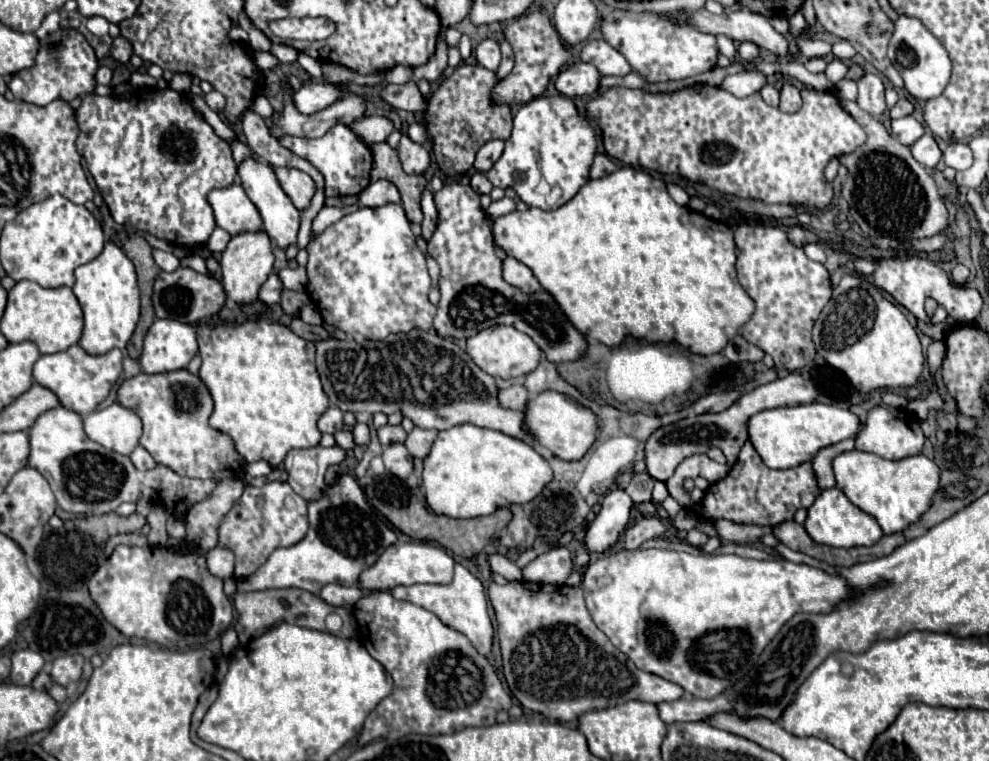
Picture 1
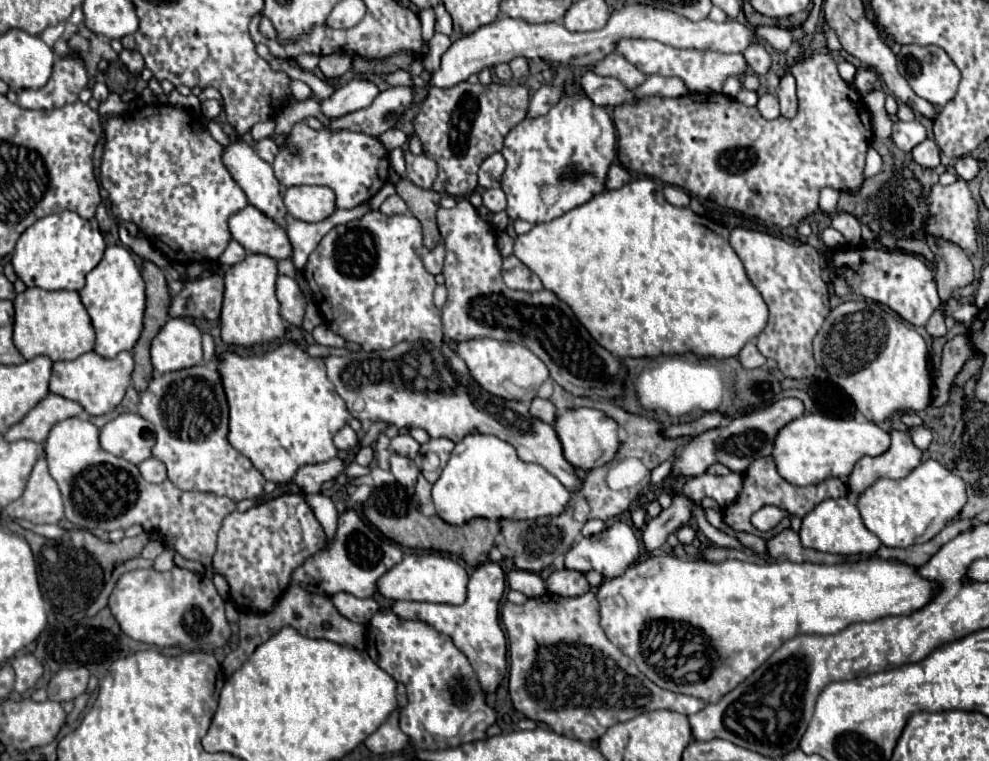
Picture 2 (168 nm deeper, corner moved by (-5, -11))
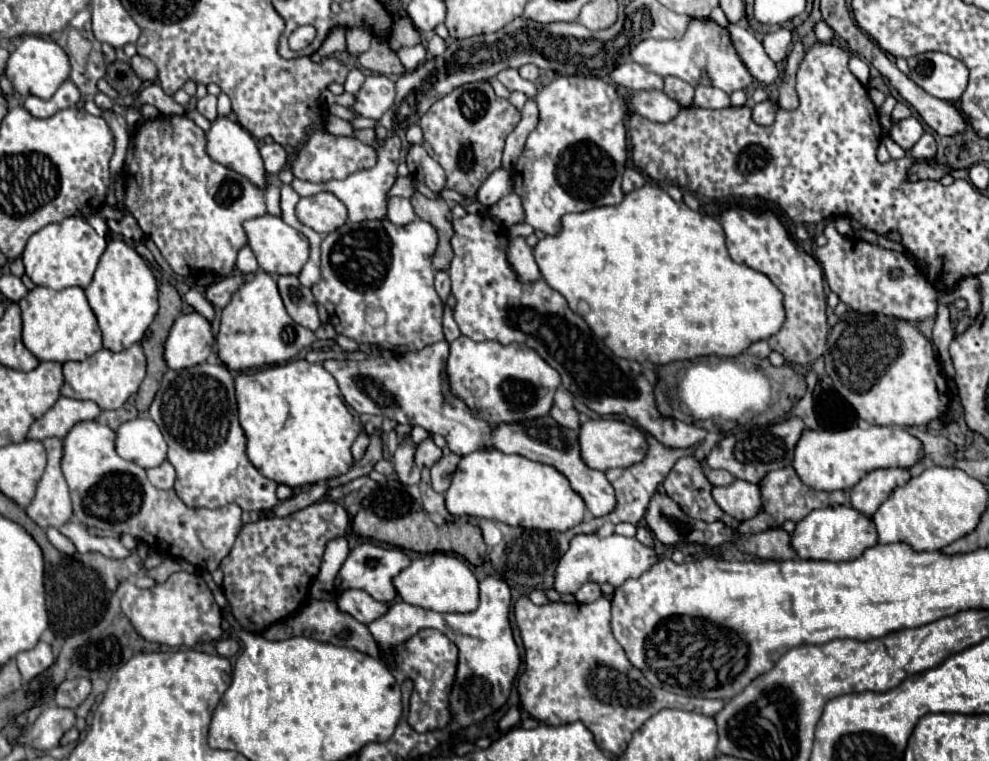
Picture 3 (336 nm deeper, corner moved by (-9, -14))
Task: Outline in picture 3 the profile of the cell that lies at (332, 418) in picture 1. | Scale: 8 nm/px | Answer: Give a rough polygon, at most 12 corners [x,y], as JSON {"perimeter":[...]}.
{"perimeter":[[359,434],[351,448],[355,462],[363,458],[369,436]]}

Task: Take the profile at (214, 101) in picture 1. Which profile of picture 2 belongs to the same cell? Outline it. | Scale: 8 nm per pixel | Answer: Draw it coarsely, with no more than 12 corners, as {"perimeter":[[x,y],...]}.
{"perimeter":[[217,99],[201,105],[207,119],[217,119],[223,111]]}

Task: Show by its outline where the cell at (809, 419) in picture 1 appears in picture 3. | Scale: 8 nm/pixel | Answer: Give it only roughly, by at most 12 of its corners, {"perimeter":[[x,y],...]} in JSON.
{"perimeter":[[905,428],[805,430],[793,468],[813,490],[925,462]]}

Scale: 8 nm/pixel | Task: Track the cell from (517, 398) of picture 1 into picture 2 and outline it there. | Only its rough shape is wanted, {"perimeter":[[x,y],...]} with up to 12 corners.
{"perimeter":[[535,397],[529,413],[545,423],[555,421],[555,405]]}

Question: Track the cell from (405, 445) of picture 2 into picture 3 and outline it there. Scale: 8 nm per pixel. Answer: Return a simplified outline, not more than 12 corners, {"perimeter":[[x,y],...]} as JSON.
{"perimeter":[[431,438],[417,446],[415,464],[431,468],[441,456]]}

